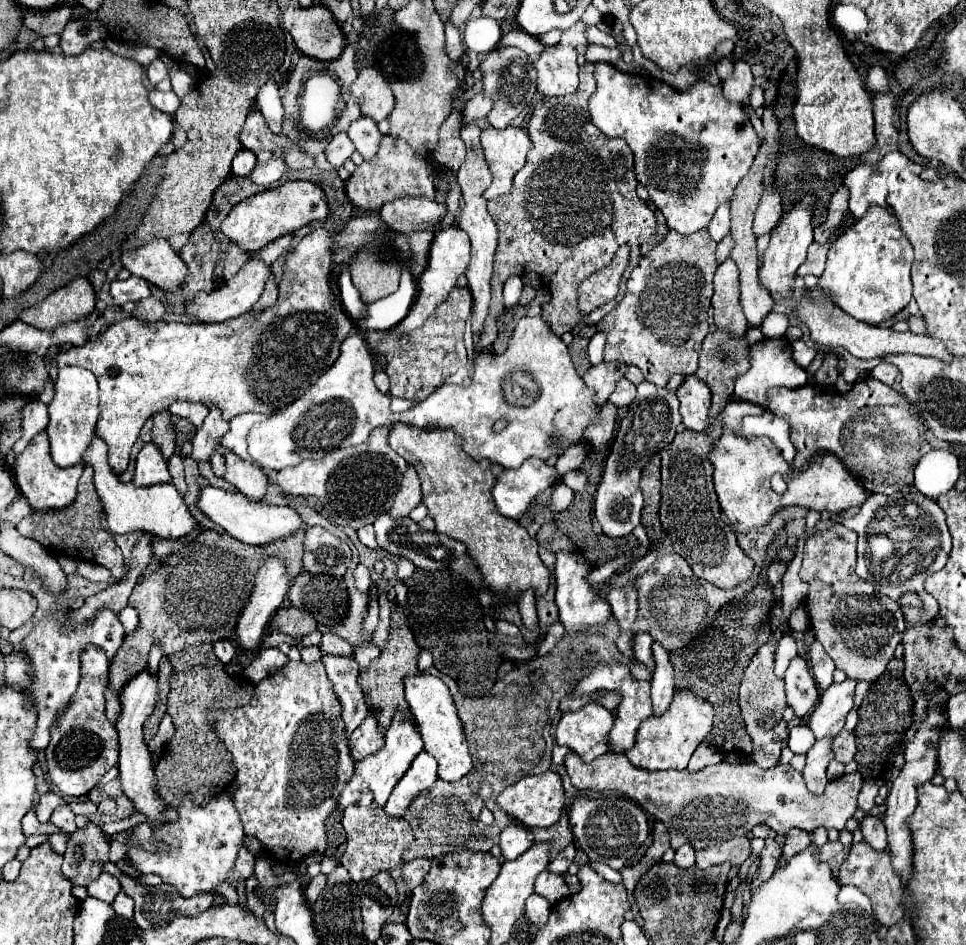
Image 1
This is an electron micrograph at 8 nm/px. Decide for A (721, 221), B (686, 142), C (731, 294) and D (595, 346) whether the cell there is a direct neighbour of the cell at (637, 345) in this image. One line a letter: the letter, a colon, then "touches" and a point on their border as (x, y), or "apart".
A: touches (710, 236)
B: touches (687, 235)
C: touches (713, 284)
D: touches (604, 344)

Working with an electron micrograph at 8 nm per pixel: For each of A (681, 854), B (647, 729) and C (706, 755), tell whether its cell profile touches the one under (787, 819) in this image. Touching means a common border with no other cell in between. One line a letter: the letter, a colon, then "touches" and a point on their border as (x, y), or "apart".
A: touches (687, 844)
B: touches (649, 769)
C: touches (703, 767)

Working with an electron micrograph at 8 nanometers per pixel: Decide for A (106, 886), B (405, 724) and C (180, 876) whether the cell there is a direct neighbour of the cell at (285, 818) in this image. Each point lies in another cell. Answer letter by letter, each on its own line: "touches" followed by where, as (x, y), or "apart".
A: apart
B: touches (345, 785)
C: touches (238, 816)

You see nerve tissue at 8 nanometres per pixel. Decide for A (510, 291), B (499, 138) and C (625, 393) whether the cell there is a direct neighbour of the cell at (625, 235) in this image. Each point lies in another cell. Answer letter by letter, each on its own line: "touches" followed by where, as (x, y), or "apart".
A: touches (503, 287)
B: touches (514, 174)
C: apart

